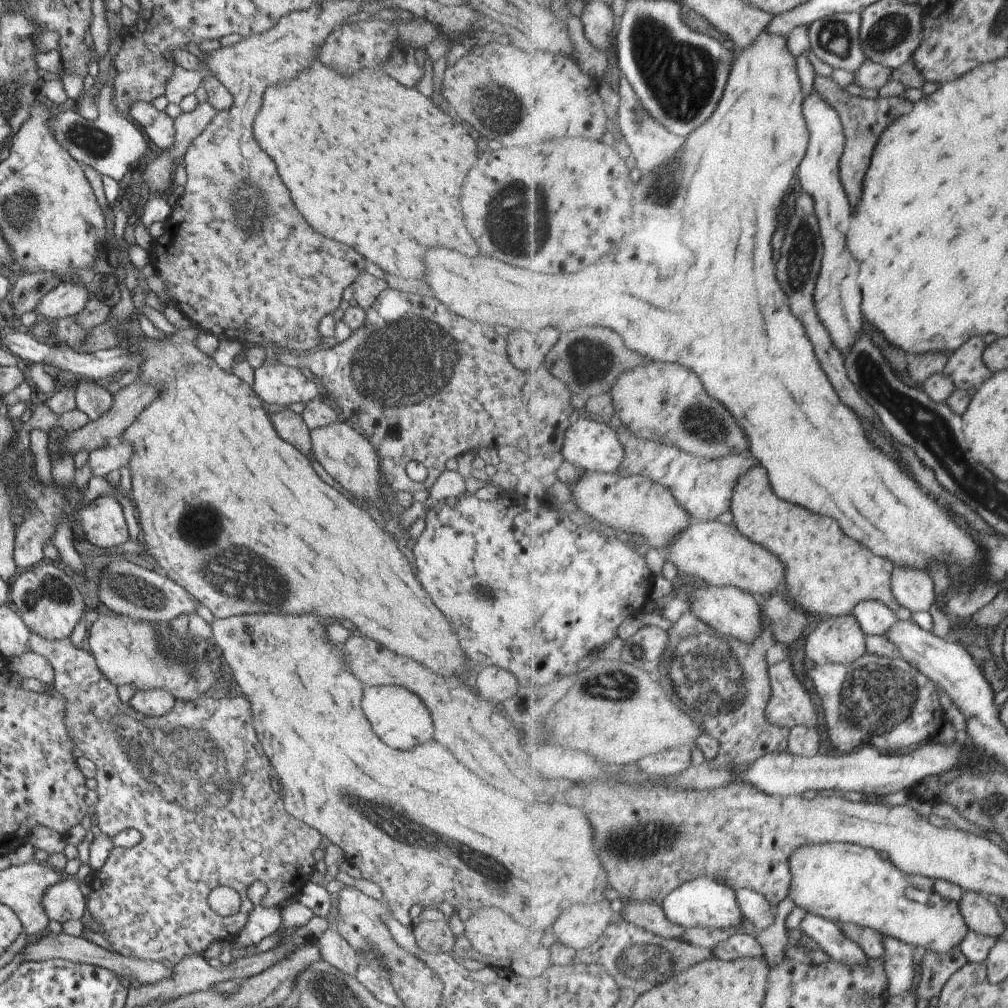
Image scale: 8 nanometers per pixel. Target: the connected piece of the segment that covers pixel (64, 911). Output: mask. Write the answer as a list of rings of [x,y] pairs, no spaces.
[[[64,876],[57,884],[46,889],[41,904],[49,921],[61,924],[67,920],[77,920],[83,914],[85,891],[74,876]]]

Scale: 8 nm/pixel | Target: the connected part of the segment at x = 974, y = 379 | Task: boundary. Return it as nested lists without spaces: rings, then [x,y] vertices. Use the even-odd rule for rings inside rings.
[[[974,336],[949,356],[944,373],[954,380],[957,389],[979,388],[993,372],[984,361],[987,344]]]

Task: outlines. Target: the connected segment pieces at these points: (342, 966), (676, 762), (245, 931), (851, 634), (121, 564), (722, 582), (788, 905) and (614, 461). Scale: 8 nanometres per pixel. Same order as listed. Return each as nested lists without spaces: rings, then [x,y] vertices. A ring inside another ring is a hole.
[[[332,926],[326,928],[316,941],[320,958],[344,975],[354,977],[358,967],[357,952],[343,940]]]
[[[683,745],[665,749],[657,754],[647,755],[640,761],[637,766],[643,772],[649,772],[651,776],[670,777],[671,775],[679,775],[691,767],[691,747],[692,745]]]
[[[261,905],[253,906],[243,928],[231,942],[240,948],[256,946],[256,944],[259,944],[259,940],[263,940],[263,938],[269,936],[280,927],[280,911],[277,907],[263,908]]]
[[[853,614],[820,620],[805,643],[806,658],[813,665],[848,665],[867,652],[866,631]]]
[[[123,559],[110,563],[108,568],[106,565],[103,567],[98,580],[98,596],[103,603],[103,611],[154,625],[170,622],[179,615],[195,614],[196,598],[169,577]]]
[[[717,520],[695,521],[690,522],[689,528],[684,530],[676,539],[673,545],[667,549],[663,555],[668,558],[677,568],[680,576],[695,576],[701,578],[707,584],[713,586],[734,586],[751,593],[762,599],[763,596],[769,596],[777,592],[777,586],[785,578],[785,564],[777,558],[766,546],[758,542],[752,542],[747,535],[744,535],[733,524],[721,523]]]
[[[788,897],[774,907],[773,924],[769,928],[762,929],[757,939],[764,950],[764,959],[771,968],[780,965],[787,956],[787,945],[793,943],[789,938],[789,932],[785,928],[785,918],[795,906]]]
[[[581,414],[580,418],[567,429],[564,445],[557,458],[569,461],[585,472],[617,473],[625,458],[625,449],[618,432],[610,424],[589,420]]]

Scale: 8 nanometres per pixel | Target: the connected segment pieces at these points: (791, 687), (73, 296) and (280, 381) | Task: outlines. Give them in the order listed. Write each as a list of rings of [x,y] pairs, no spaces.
[[[789,659],[768,668],[772,682],[772,697],[766,708],[767,720],[774,725],[794,729],[798,724],[817,726],[813,698],[793,674]]]
[[[67,279],[48,292],[33,312],[49,322],[74,317],[85,306],[90,292],[83,283]]]
[[[281,363],[254,368],[252,391],[265,406],[279,404],[281,408],[293,402],[306,403],[318,396],[315,384],[299,368]]]

